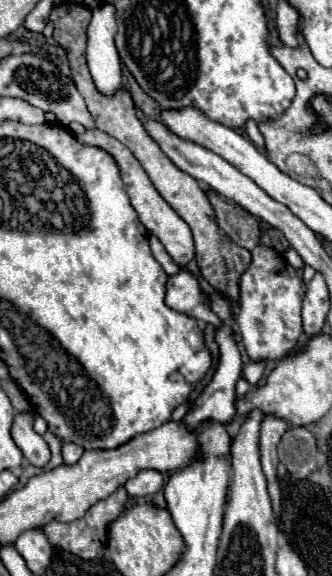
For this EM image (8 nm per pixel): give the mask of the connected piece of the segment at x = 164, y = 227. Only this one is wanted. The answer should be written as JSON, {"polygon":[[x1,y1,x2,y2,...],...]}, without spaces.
{"polygon":[[86,130,86,134,80,136,80,142,82,142,82,144,88,144,88,146,102,148,102,150,106,150,106,152,112,154,112,158,116,160,116,164,120,166,126,192,128,192,128,196,130,196,132,208,138,212,140,222,146,226,146,230,148,230,150,234,154,234,154,236,164,244,166,252,172,256,172,260,174,260,178,266,186,266,186,264,194,258,192,232,190,232,188,224,164,202,164,198,160,198,158,190,152,186,150,178,146,176,146,172,144,172,144,168,140,166,140,162,134,158,134,154,132,154,122,142,118,142,116,138,104,134,102,130]]}

